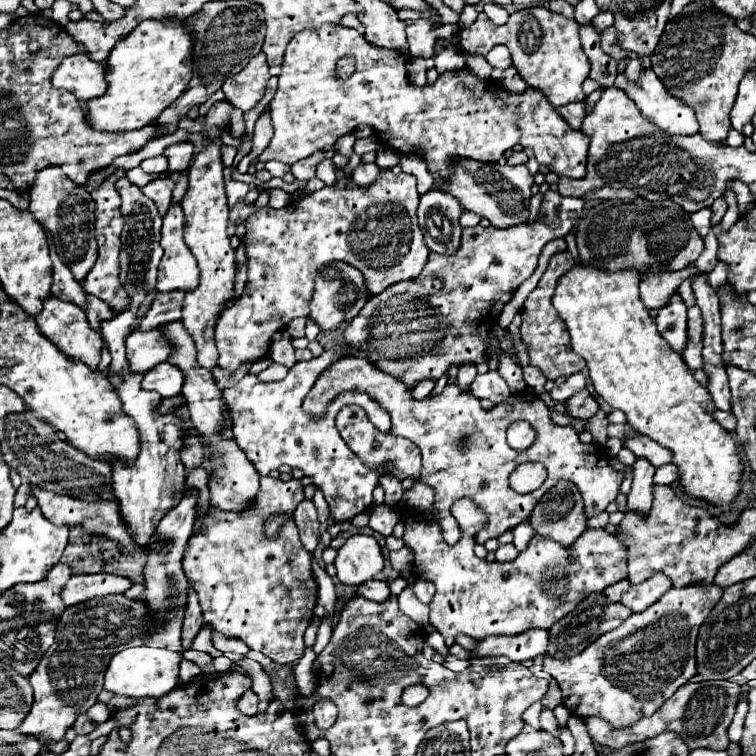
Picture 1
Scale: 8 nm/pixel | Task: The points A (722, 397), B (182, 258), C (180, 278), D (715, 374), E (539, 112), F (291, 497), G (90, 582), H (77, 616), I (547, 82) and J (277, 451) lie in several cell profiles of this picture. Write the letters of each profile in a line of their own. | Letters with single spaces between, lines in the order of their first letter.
A D
B C
E
F
G
H
I
J

